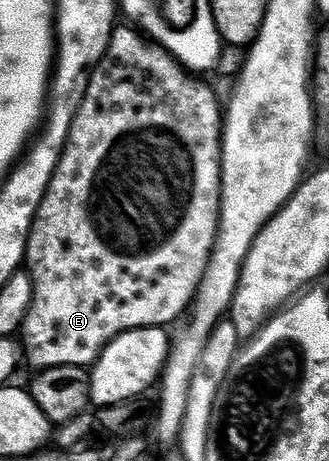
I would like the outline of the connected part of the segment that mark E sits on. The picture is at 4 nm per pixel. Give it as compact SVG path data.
M118 26L114 30L109 48L102 59L101 64L93 70L91 81L87 85L87 93L83 97L83 105L79 105L79 113L75 117L75 121L71 125L71 133L67 137L67 145L61 154L59 165L55 169L55 173L51 177L51 185L47 189L47 193L43 197L43 201L37 210L37 217L33 222L33 228L29 234L29 244L25 250L25 263L27 264L28 276L33 281L33 303L29 306L29 312L23 324L24 344L27 346L27 353L33 357L34 368L44 369L46 367L58 367L59 365L75 365L76 367L88 368L97 362L97 359L104 353L106 347L113 340L118 339L123 333L134 331L140 327L164 327L176 324L177 320L189 310L189 304L197 295L197 290L201 284L201 278L205 276L205 270L209 264L209 254L213 251L213 243L217 239L217 225L221 221L221 137L223 134L223 107L217 104L217 95L211 88L203 83L195 83L194 79L172 55L163 47L158 47L152 39L146 37L142 32L134 29L132 26Z

